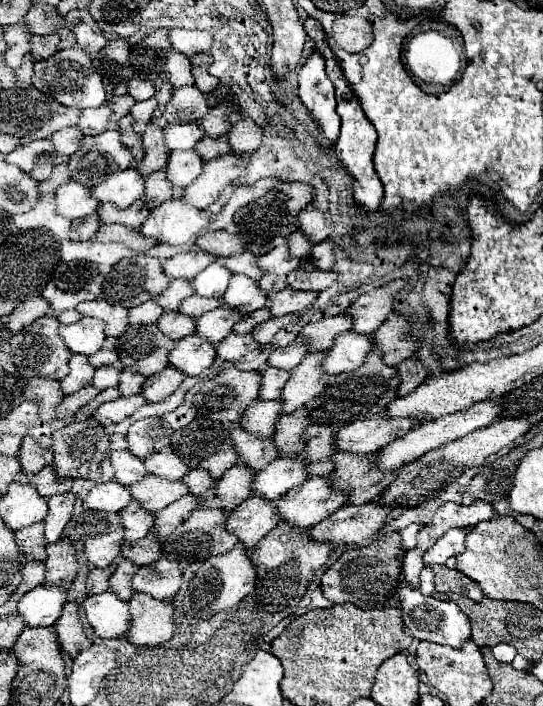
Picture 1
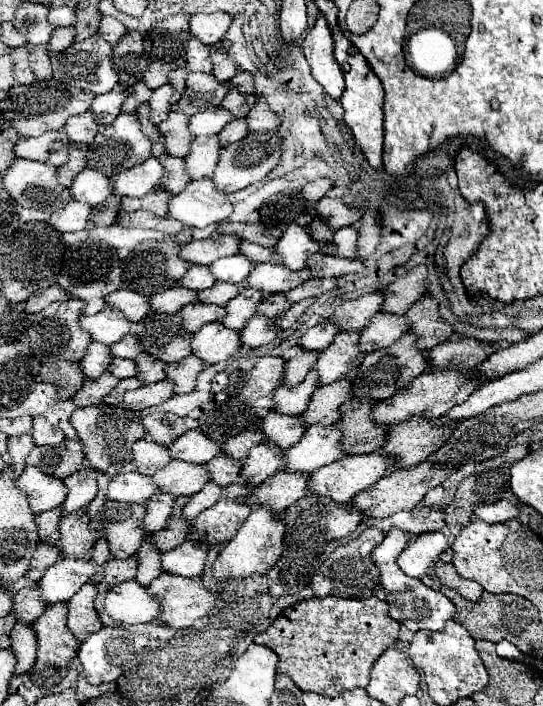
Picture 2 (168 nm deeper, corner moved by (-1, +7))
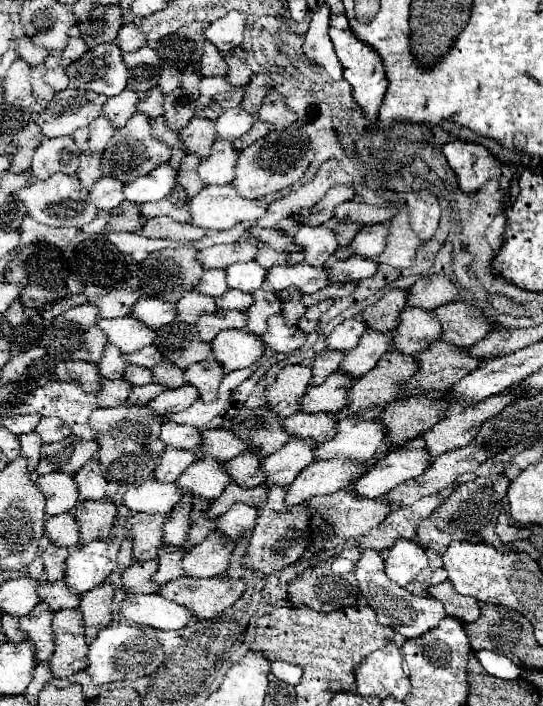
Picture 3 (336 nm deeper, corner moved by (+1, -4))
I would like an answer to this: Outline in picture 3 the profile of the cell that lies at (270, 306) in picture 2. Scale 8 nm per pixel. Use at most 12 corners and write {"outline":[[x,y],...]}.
{"outline":[[297,289],[281,291],[281,315],[295,325],[307,311]]}

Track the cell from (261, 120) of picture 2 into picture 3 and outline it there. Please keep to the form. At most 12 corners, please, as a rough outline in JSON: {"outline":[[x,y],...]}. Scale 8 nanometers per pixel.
{"outline":[[271,91],[259,119],[271,129],[287,129],[295,113],[283,95]]}

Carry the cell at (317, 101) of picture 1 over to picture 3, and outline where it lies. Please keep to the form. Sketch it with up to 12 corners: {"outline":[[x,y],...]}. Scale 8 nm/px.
{"outline":[[329,5],[311,17],[303,51],[333,81],[343,67],[329,37]]}

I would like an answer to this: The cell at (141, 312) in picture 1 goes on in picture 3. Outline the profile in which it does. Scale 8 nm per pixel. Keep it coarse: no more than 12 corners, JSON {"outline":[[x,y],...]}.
{"outline":[[195,289],[177,303],[177,319],[195,323],[217,311],[215,299]]}

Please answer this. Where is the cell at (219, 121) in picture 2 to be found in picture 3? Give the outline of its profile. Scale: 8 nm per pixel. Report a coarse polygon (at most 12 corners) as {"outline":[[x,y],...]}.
{"outline":[[241,107],[215,119],[217,137],[233,139],[245,135],[259,115]]}

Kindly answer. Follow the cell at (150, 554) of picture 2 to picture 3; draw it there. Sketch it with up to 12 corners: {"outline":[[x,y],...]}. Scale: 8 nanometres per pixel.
{"outline":[[161,545],[153,581],[165,585],[185,577],[185,549]]}

